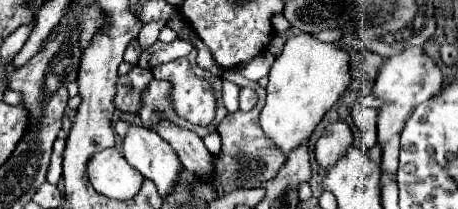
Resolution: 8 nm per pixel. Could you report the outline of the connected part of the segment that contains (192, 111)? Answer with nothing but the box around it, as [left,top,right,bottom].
[153,57,215,125]

